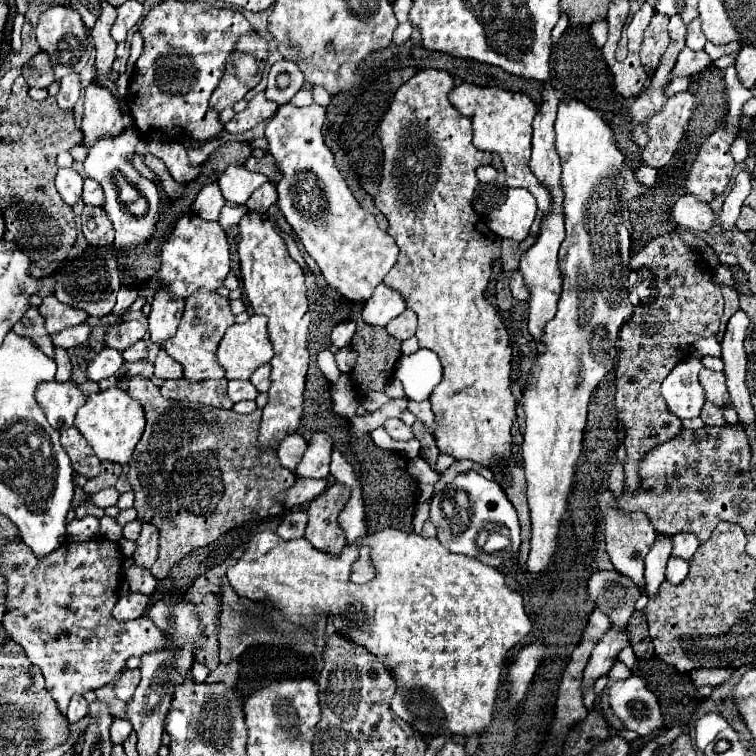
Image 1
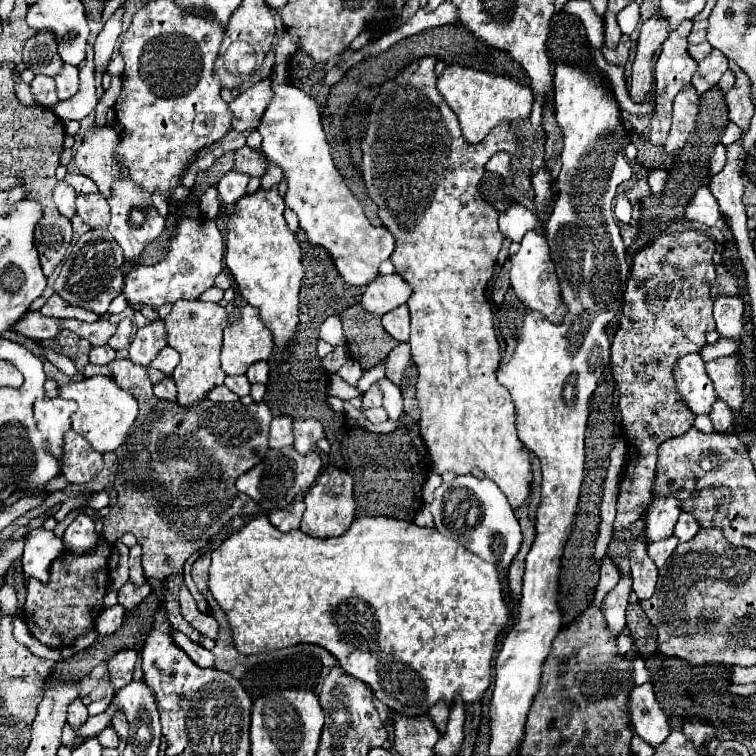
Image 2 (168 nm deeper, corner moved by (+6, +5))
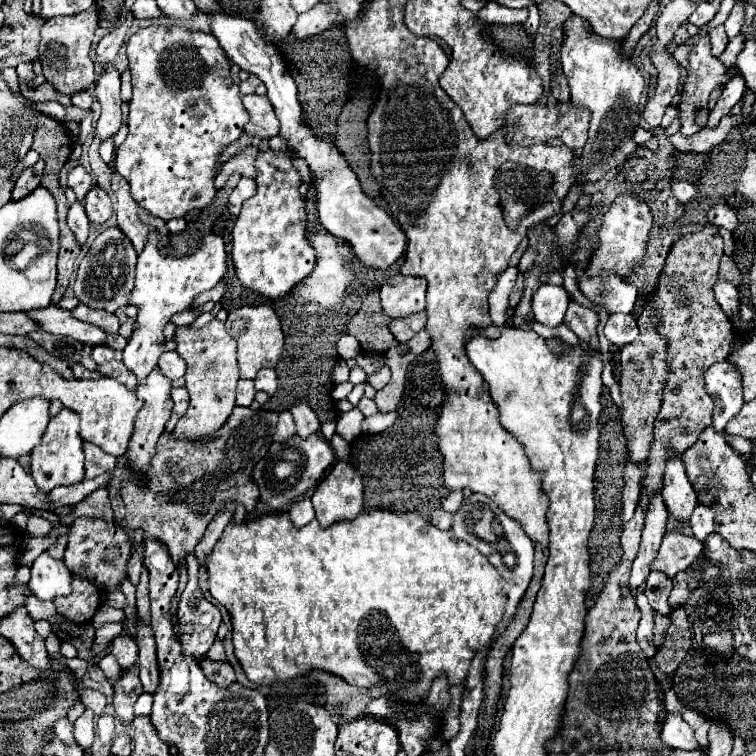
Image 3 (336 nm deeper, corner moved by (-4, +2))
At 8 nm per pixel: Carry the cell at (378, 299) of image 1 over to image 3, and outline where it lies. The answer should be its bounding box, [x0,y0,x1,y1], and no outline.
[380,274,426,318]

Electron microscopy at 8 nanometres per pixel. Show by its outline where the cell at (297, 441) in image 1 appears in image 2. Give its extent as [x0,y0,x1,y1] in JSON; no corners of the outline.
[270,415,294,449]

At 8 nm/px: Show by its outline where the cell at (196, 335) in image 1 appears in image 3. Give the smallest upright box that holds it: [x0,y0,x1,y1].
[174,318,238,440]

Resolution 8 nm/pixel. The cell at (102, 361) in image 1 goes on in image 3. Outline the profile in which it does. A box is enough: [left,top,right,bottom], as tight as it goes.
[92,346,122,364]

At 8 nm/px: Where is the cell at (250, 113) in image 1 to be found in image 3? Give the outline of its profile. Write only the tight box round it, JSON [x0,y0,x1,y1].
[242,94,280,138]

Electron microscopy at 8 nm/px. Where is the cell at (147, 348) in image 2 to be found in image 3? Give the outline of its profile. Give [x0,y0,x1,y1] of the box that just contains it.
[128,366,172,478]

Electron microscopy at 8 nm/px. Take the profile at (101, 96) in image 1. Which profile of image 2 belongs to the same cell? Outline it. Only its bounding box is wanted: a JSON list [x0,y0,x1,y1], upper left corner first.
[76,125,128,199]

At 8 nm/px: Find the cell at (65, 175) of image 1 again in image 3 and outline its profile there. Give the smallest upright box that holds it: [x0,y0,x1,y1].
[68,200,90,244]

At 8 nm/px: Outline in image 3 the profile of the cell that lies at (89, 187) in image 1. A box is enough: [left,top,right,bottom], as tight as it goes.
[68,166,96,202]

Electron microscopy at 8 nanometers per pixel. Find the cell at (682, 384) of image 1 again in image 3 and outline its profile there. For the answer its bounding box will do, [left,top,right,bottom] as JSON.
[704,360,744,432]

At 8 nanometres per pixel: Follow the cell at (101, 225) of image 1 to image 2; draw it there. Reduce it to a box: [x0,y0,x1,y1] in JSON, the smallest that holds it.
[76,193,110,229]

